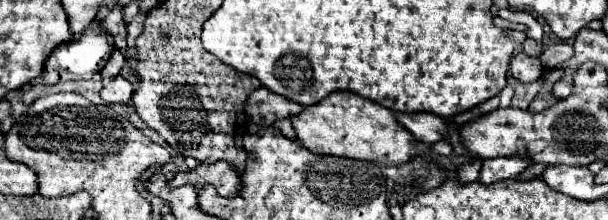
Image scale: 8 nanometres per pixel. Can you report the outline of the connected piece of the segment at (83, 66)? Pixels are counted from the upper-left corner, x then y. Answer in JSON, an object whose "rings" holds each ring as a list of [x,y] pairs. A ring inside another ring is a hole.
{"rings":[[[95,18],[95,22],[73,42],[63,42],[59,44],[47,58],[47,66],[41,74],[41,78],[47,84],[55,84],[55,82],[65,82],[65,80],[91,80],[97,72],[103,70],[103,66],[107,64],[111,52],[113,52],[113,44],[111,38],[99,30],[97,26],[99,18]]]}

